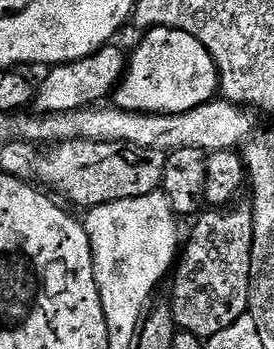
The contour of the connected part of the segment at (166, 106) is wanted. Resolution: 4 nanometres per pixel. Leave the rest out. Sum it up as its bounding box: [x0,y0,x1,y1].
[111,28,219,114]

